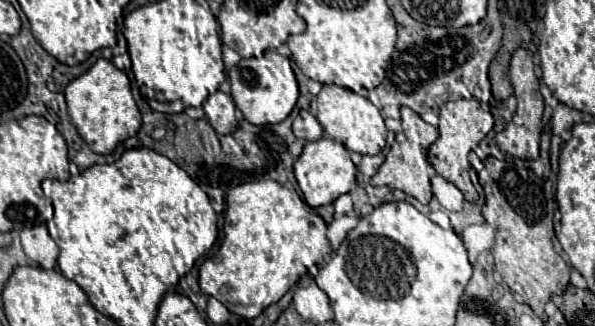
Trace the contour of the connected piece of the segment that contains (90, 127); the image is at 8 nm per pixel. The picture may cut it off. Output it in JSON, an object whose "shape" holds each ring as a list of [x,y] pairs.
{"shape":[[[99,59],[87,73],[73,79],[65,89],[65,97],[73,125],[95,153],[111,153],[121,141],[135,137],[141,127],[141,113],[131,95],[129,77],[107,59]]]}

